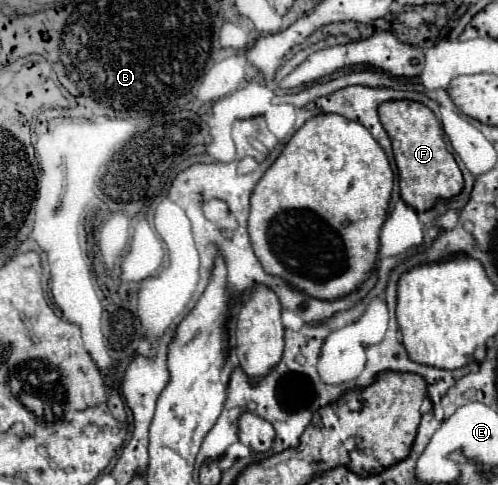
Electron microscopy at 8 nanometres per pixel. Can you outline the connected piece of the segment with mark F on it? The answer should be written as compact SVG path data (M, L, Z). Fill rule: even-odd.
M388 100L378 106L378 116L392 140L400 196L406 204L422 212L430 208L438 198L450 198L462 190L462 172L444 144L440 120L428 106L412 100Z

